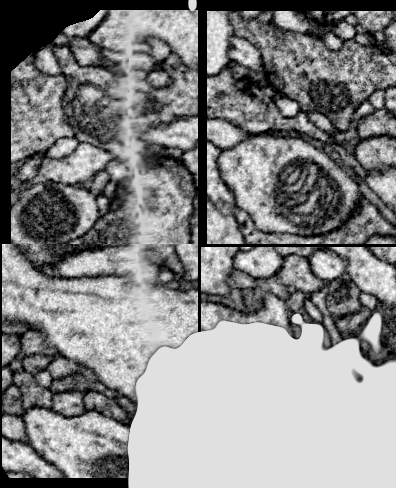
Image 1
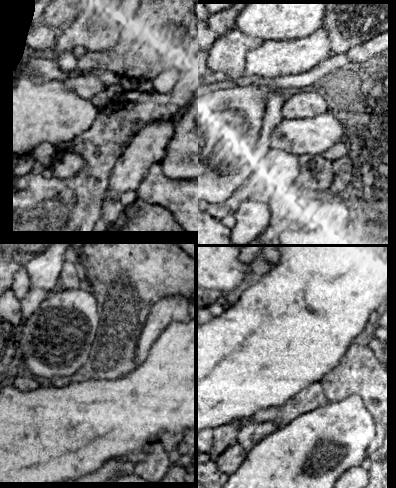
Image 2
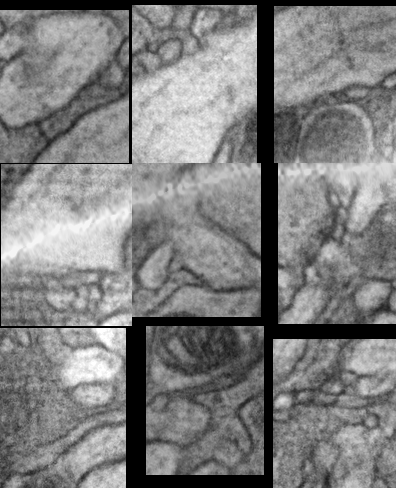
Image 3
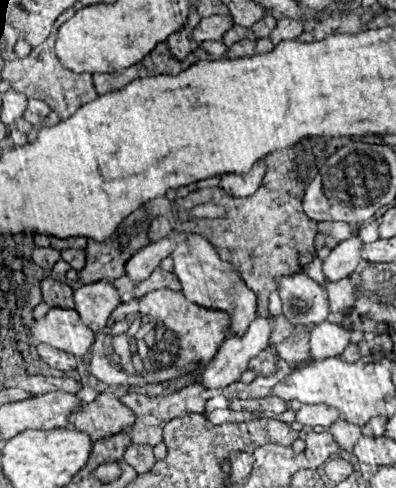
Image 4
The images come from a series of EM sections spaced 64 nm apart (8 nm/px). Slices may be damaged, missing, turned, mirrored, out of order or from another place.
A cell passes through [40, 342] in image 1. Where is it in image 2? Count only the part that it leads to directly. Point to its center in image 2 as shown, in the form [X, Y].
[169, 441]

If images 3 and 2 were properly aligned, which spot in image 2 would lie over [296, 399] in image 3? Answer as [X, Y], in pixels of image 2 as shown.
[152, 82]

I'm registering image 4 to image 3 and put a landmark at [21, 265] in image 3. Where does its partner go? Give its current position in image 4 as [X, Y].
[16, 214]

